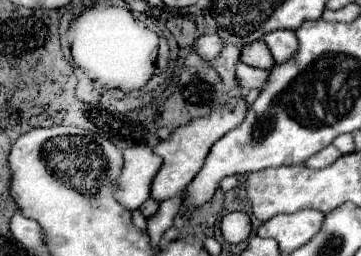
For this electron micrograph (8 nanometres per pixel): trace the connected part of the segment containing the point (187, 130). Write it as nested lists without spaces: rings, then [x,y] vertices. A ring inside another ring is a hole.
[[[231,98],[229,102],[211,110],[211,114],[201,116],[201,118],[193,118],[191,122],[173,130],[173,134],[167,140],[159,142],[153,150],[163,158],[163,166],[161,166],[161,170],[157,172],[157,176],[151,184],[151,198],[161,202],[161,200],[173,198],[181,190],[185,190],[185,186],[203,168],[205,158],[207,158],[213,142],[217,142],[217,138],[225,136],[229,130],[239,126],[239,122],[245,118],[245,112],[247,112],[247,100],[245,98]]]

